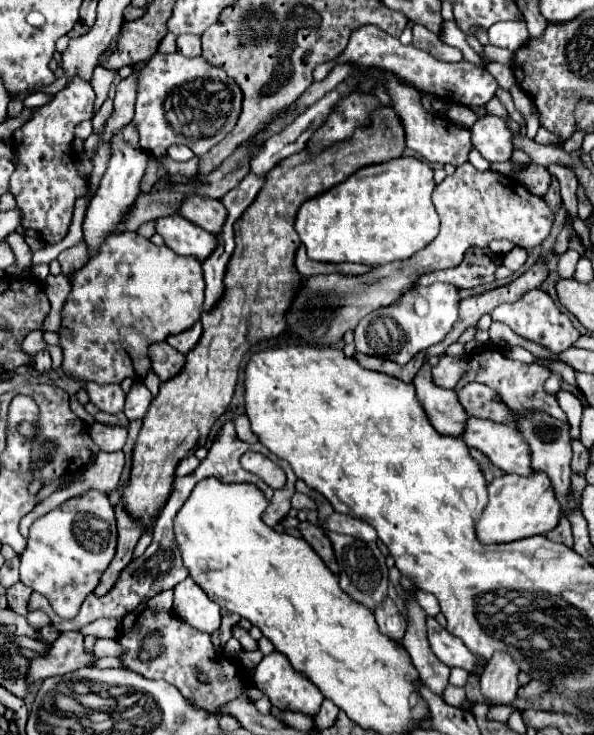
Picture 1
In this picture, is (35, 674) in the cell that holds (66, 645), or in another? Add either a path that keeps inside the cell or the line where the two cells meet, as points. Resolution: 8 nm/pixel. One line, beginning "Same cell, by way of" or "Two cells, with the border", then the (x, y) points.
Same cell, by way of (55, 665)

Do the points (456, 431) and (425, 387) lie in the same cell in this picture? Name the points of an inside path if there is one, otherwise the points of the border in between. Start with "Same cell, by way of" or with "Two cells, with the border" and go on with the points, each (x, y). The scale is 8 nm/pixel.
Same cell, by way of (436, 415)

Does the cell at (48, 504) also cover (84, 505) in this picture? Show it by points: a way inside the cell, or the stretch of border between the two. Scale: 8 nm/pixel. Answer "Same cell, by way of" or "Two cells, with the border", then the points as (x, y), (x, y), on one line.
Two cells, with the border (27, 538), (29, 528), (37, 518), (58, 508), (67, 500), (88, 494), (93, 490), (106, 493)

